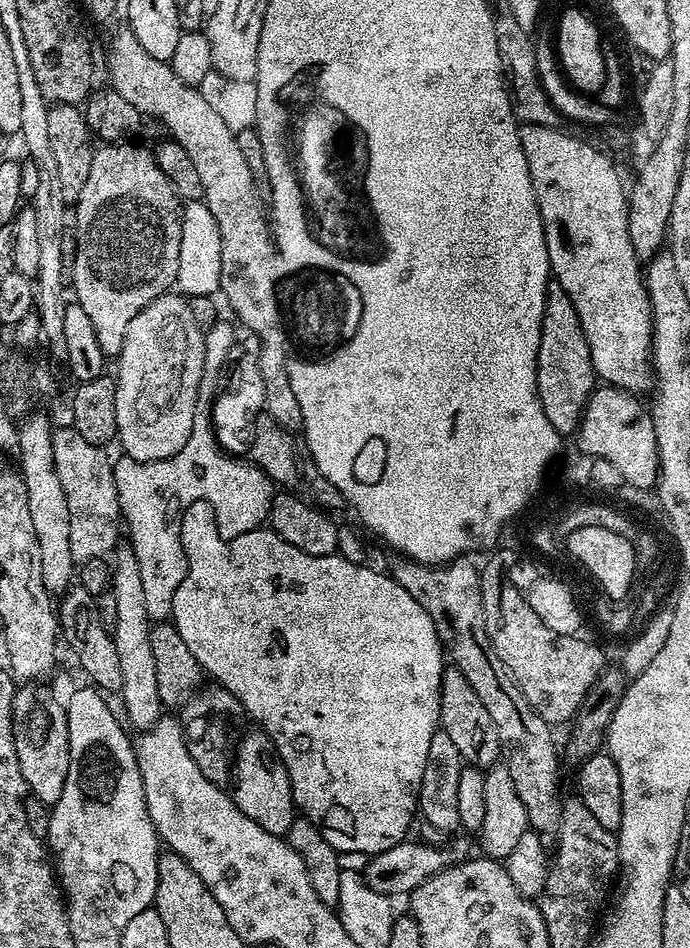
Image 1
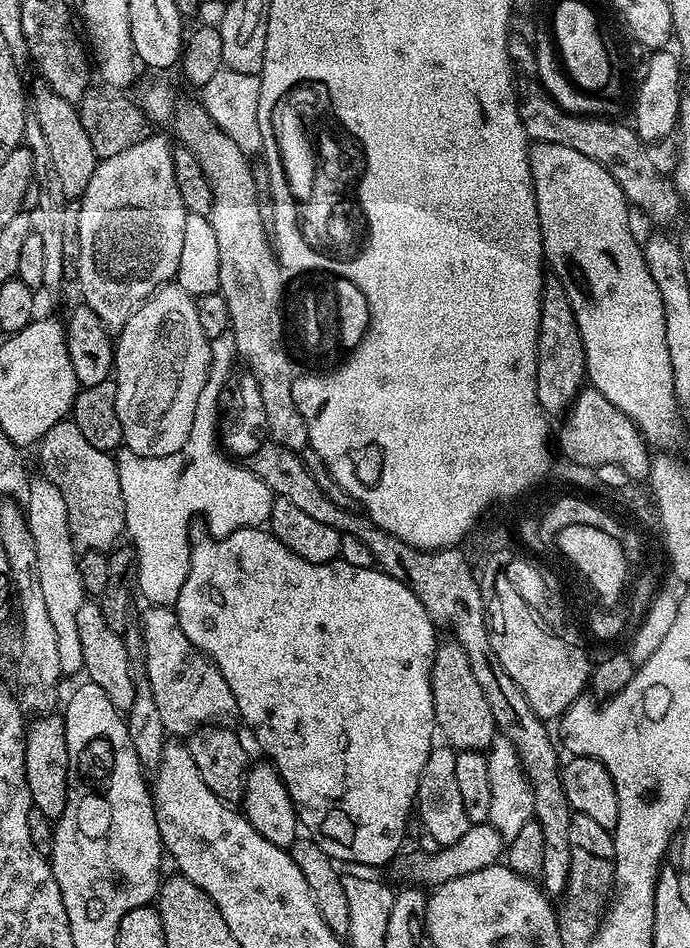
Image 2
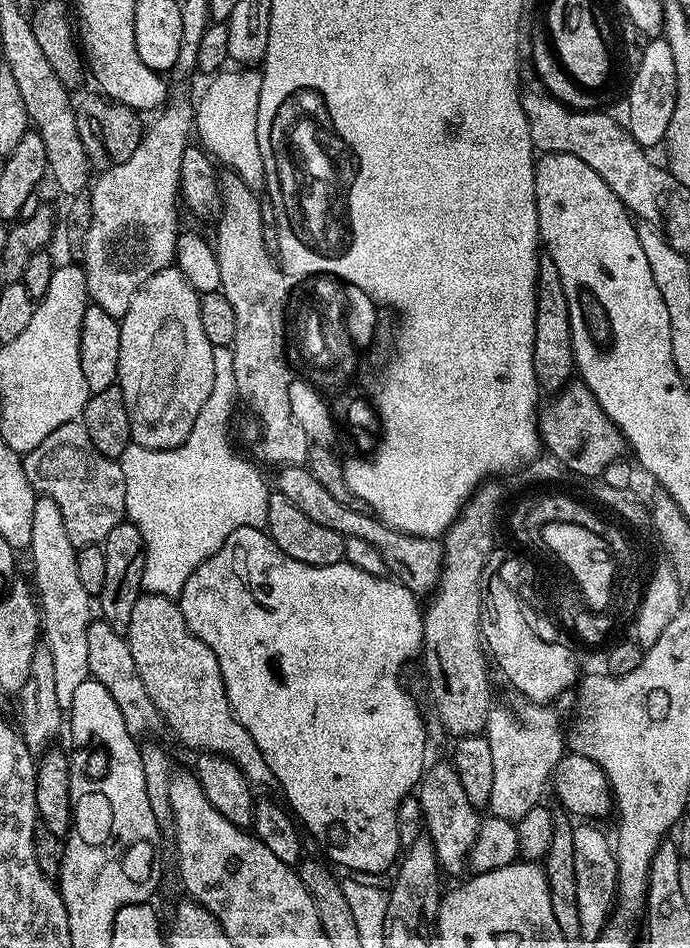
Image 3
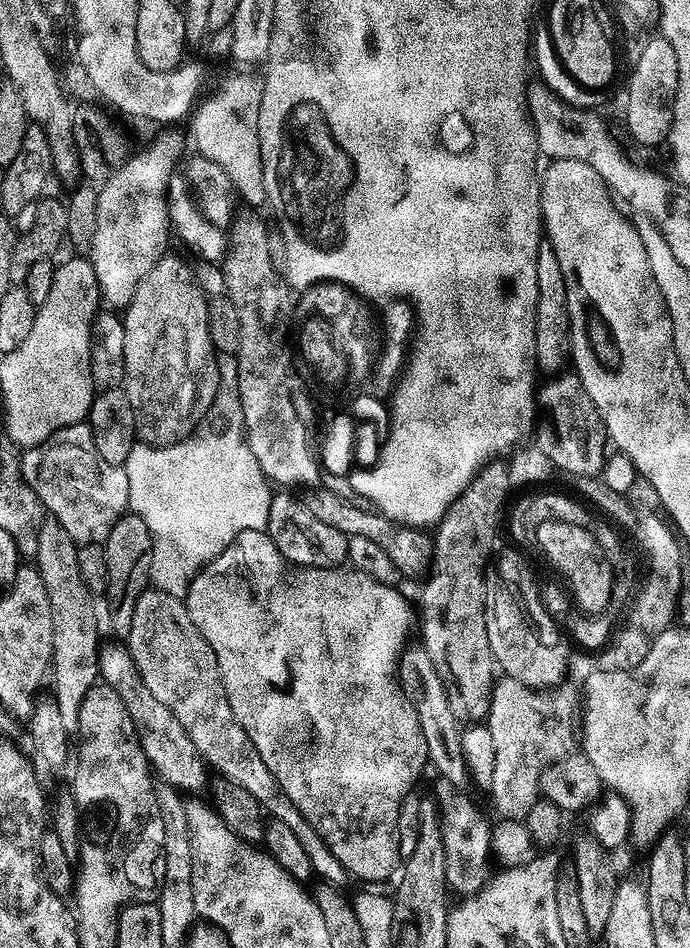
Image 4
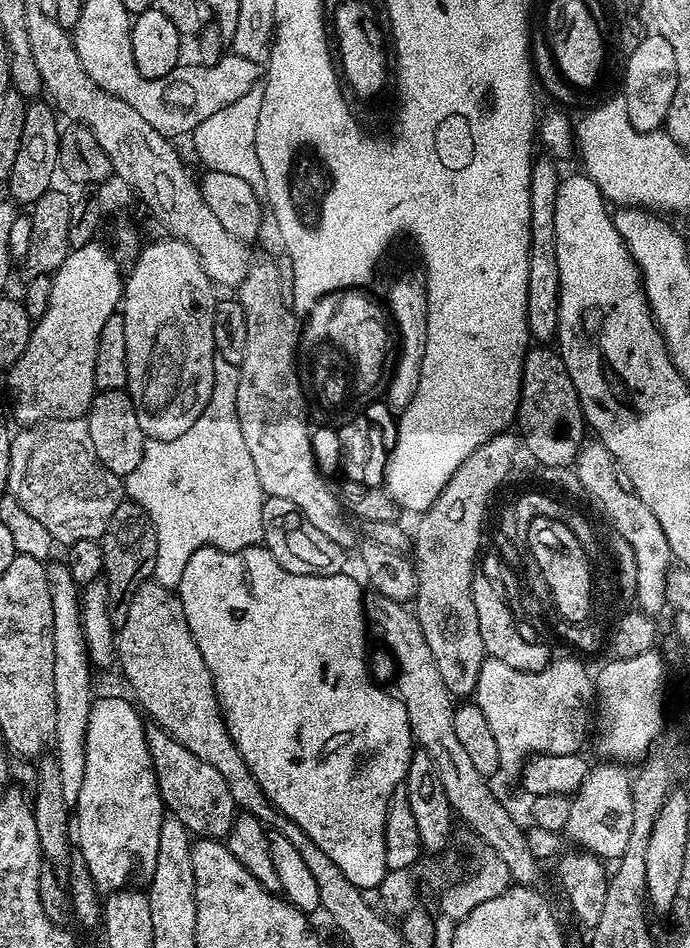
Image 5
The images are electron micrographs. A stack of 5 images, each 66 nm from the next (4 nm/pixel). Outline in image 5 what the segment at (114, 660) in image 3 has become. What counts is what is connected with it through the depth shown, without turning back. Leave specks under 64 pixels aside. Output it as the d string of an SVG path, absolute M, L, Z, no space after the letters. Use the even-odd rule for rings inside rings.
M152 726L147 729L148 749L152 759L152 769L156 772L156 781L160 787L160 797L164 799L165 809L179 818L184 825L188 827L189 833L195 834L200 838L224 838L227 837L228 831L232 828L232 822L238 815L236 800L230 794L230 786L210 762L202 762L198 754L192 754L190 750L175 740L167 729Z

